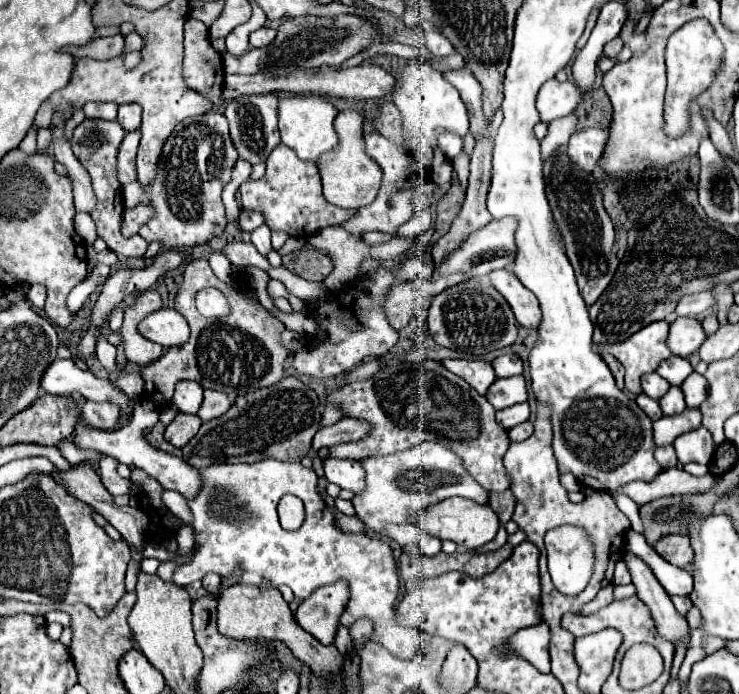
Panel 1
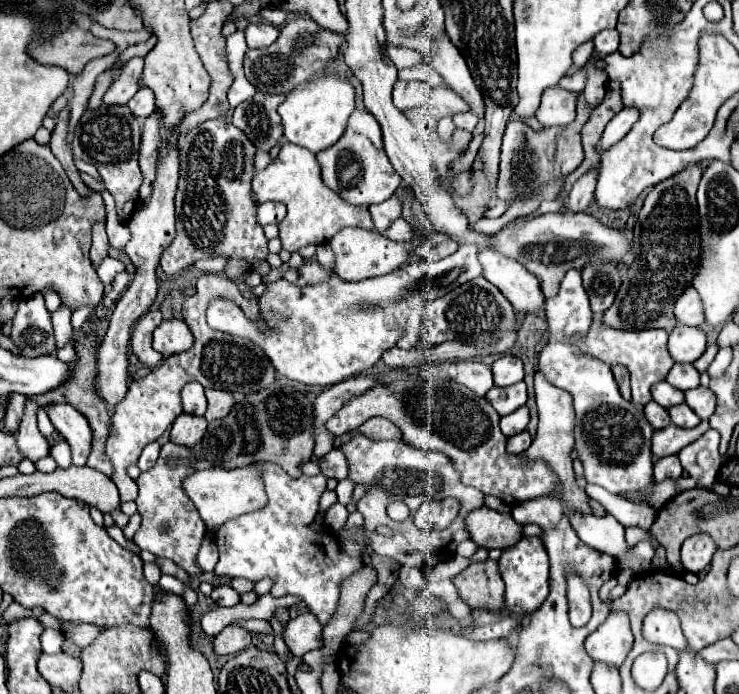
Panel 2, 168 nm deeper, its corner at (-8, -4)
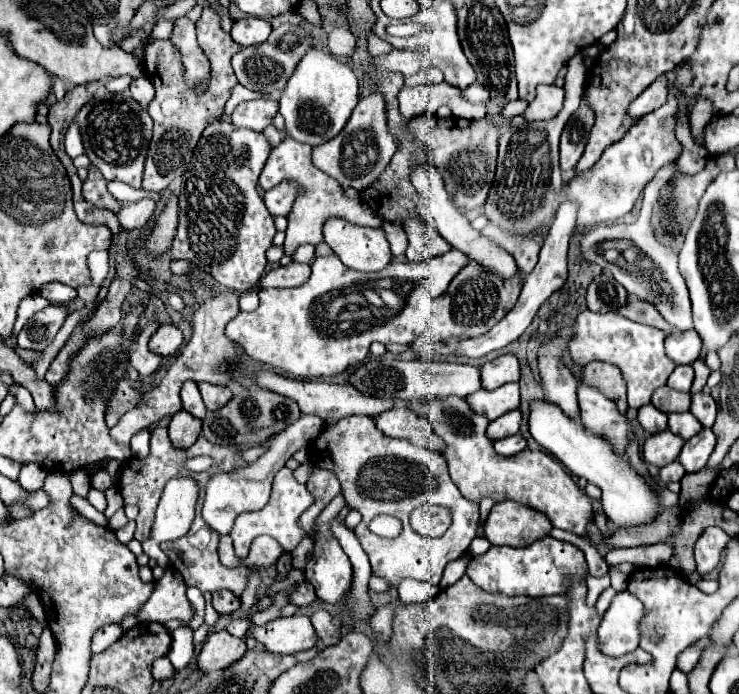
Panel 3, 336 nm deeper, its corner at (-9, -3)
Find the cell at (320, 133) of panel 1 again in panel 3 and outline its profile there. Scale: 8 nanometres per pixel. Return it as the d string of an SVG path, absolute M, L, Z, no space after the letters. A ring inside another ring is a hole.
M312 46L298 62L286 88L282 90L280 114L286 122L286 132L298 142L318 146L332 140L348 122L358 104L358 80L348 64L338 62L324 48Z

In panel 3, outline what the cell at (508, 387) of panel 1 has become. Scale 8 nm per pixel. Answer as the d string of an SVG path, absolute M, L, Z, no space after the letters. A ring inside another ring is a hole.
M510 382L510 384L504 384L496 390L492 390L492 392L490 390L478 390L478 392L470 394L466 398L466 402L470 402L470 408L474 408L474 412L480 412L488 420L496 420L502 414L518 408L518 404L520 404L518 384Z

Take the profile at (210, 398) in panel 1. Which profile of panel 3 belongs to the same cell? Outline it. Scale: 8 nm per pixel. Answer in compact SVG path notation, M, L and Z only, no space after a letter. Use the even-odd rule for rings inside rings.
M200 382L198 390L200 390L202 400L204 400L208 410L218 410L218 408L222 408L222 404L226 404L232 398L232 392L228 386L216 386L216 384L208 384L208 382Z

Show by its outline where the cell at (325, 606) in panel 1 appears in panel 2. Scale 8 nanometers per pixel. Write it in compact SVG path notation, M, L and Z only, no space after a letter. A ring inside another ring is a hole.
M311 611L291 619L283 631L285 643L295 657L303 657L307 651L321 649L323 645L321 633L323 633L323 625L317 621L317 617L313 617Z

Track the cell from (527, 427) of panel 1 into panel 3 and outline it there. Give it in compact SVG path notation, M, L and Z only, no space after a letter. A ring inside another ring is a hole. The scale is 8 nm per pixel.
M514 434L514 436L508 436L508 438L494 442L494 450L502 456L514 456L524 448L526 448L526 440L520 434Z

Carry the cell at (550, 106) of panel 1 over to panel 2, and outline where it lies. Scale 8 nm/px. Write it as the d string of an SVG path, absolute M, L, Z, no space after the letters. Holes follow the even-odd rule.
M549 87L543 93L537 119L545 127L565 127L575 121L577 111L577 93L571 93L561 87Z

